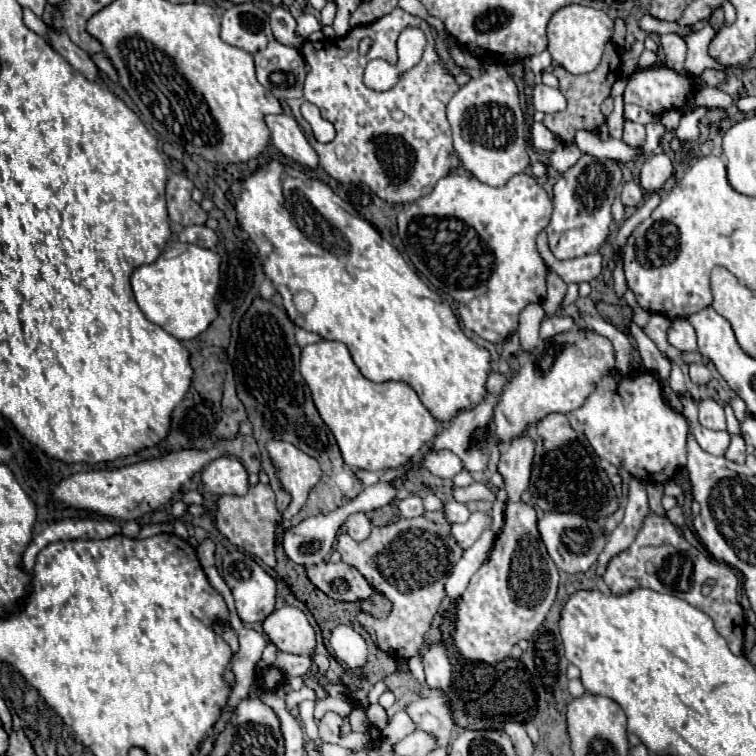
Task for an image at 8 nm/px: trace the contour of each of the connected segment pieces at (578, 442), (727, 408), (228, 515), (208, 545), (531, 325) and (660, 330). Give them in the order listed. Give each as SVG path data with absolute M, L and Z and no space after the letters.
M550 413L536 425L536 455L530 477L530 493L544 513L578 513L592 521L604 521L618 509L616 491L600 465L588 439L574 431L562 413Z
M725 403L723 404L723 407L724 407L724 412L726 416L727 431L730 434L741 436L740 424L739 424L739 421L736 419L731 406Z
M258 483L248 489L246 495L222 495L218 499L218 511L216 511L216 527L222 535L228 537L230 543L238 545L242 551L258 557L264 565L274 567L276 557L274 557L274 529L282 521L282 513L276 509L276 497L274 491Z
M204 539L198 547L198 559L200 559L200 565L204 569L212 567L214 565L214 551L216 551L216 545L212 539Z
M528 305L522 315L520 315L520 327L518 327L518 335L520 335L520 343L522 349L516 353L526 353L532 347L536 347L538 343L538 331L540 331L540 321L544 319L544 309L542 305Z
M652 315L650 321L648 321L648 325L644 327L646 335L658 345L658 349L660 349L664 355L676 359L676 357L680 357L682 353L680 353L678 349L672 349L672 345L668 345L668 341L666 341L666 337L664 337L664 329L668 329L668 319L662 317L662 315Z

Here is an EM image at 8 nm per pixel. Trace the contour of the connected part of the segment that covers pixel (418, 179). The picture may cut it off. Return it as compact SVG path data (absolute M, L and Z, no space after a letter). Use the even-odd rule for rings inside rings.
M396 7L374 23L352 27L346 37L328 45L324 45L324 41L306 41L302 45L302 55L306 63L310 63L310 71L304 81L304 95L302 99L288 101L288 105L310 145L318 151L320 165L330 177L340 183L364 183L386 203L398 205L426 197L440 177L446 177L460 167L460 159L452 145L452 129L446 119L446 105L460 87L456 85L454 75L446 71L440 61L434 49L434 37L424 19ZM406 27L422 29L428 39L422 61L418 67L404 73L394 89L386 93L368 89L362 83L366 63L374 57L396 63L396 39ZM362 37L372 39L366 55L358 53L358 39ZM306 101L314 103L322 117L334 125L336 137L330 143L318 143L308 121L300 115L300 105ZM396 111L400 111L400 119L394 117Z

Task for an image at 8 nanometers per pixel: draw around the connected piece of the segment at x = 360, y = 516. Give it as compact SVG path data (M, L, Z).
M354 513L352 517L348 517L348 521L344 523L344 529L350 533L352 539L356 541L364 541L370 531L372 531L372 523L368 519L366 513Z

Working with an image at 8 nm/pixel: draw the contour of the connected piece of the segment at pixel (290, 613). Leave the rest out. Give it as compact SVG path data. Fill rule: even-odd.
M298 607L276 609L264 621L264 631L280 651L296 655L312 655L316 649L316 633Z

